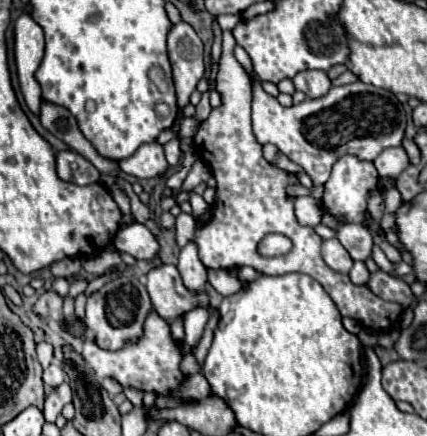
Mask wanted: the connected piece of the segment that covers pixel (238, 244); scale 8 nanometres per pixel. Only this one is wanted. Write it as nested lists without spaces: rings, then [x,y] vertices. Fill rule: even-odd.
[[[229,30],[223,32],[223,54],[217,74],[217,92],[221,94],[221,106],[213,108],[209,118],[201,122],[195,134],[195,150],[203,158],[217,180],[215,200],[211,204],[211,218],[197,232],[199,258],[209,270],[233,270],[241,266],[251,266],[267,276],[283,276],[291,272],[301,272],[315,278],[325,292],[331,296],[341,316],[349,316],[369,332],[385,332],[395,326],[403,314],[403,306],[395,302],[383,302],[369,292],[367,286],[353,284],[347,274],[331,270],[321,258],[323,238],[311,228],[299,224],[295,216],[295,196],[287,192],[289,186],[299,184],[299,178],[291,172],[281,170],[277,164],[267,162],[263,156],[263,146],[255,140],[251,130],[251,80],[243,66],[233,56],[235,38]],[[267,234],[283,234],[295,244],[289,254],[267,258],[259,254],[257,246]]]

